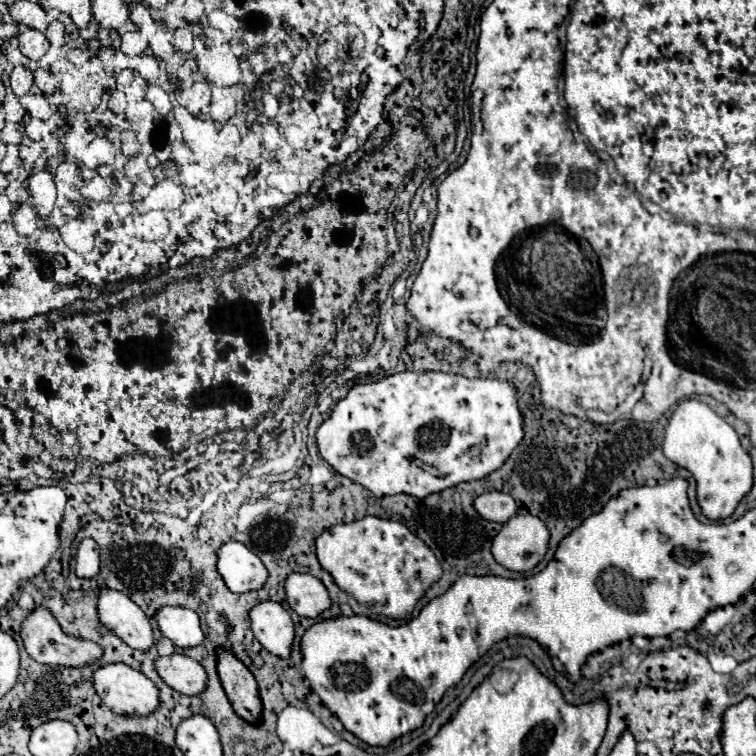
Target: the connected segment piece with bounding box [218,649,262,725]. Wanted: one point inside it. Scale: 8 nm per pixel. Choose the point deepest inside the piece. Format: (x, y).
(240, 686)

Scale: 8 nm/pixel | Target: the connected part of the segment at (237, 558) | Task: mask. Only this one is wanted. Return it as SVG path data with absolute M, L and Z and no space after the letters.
M228 541L218 551L218 573L232 593L248 593L264 587L268 569L248 547Z

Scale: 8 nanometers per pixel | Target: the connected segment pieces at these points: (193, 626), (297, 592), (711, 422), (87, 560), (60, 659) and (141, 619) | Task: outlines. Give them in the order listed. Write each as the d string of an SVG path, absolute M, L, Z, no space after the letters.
M162 607L158 611L158 625L160 625L162 635L168 637L180 649L198 647L204 641L200 617L192 609Z
M292 573L286 581L286 597L290 607L302 615L316 619L320 613L328 611L332 605L330 593L324 587L324 583L312 575L300 575Z
M684 399L676 407L666 425L662 451L666 459L676 463L678 467L688 469L696 477L698 503L702 507L702 513L712 521L730 517L742 497L754 485L752 461L750 455L742 449L736 431L698 399Z
M84 539L76 553L76 575L80 579L92 579L92 573L100 569L100 549L94 539Z
M36 607L32 611L32 615L22 623L22 639L24 639L28 655L34 661L44 663L44 665L62 665L62 667L70 667L70 669L86 667L86 665L96 663L104 653L104 649L98 643L64 633L62 627L58 625L58 621L52 617L52 613L44 607Z
M112 589L100 591L98 601L100 621L108 625L126 645L138 651L150 651L154 645L152 625L144 611L124 593L112 593Z

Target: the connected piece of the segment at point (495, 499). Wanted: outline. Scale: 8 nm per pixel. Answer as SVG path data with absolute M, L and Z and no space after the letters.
M484 493L474 501L474 505L484 519L496 523L506 523L516 515L516 503L508 497L508 493Z

